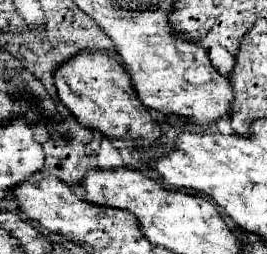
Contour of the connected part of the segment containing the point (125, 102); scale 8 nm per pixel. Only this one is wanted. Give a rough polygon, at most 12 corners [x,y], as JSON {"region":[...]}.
{"region":[[82,49],[52,77],[84,127],[156,141],[162,129],[112,53]]}

